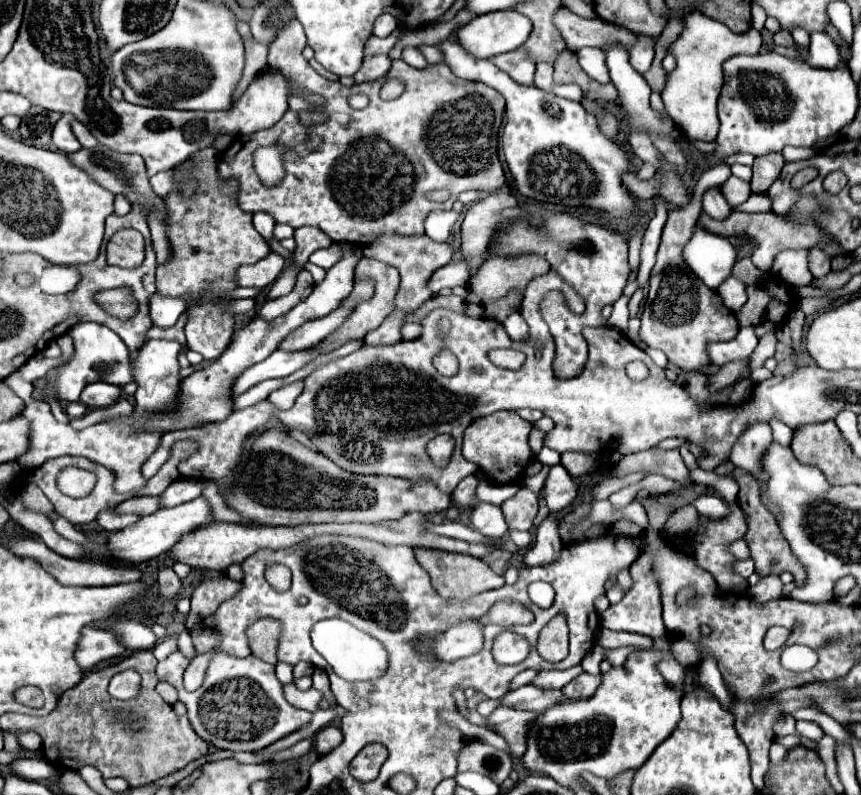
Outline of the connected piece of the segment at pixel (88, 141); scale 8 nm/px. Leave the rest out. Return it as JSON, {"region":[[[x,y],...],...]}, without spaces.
{"region":[[[73,120],[73,122],[71,122],[71,130],[73,130],[75,138],[81,142],[83,148],[93,148],[93,146],[97,144],[95,136],[93,136],[93,134],[91,134],[79,120]]]}

